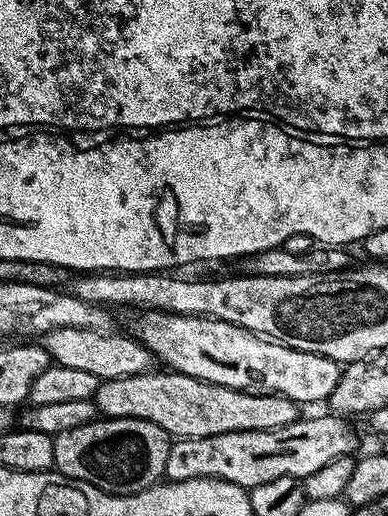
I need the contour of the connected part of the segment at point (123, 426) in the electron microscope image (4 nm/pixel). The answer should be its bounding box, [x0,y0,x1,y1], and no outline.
[54,417,172,493]

